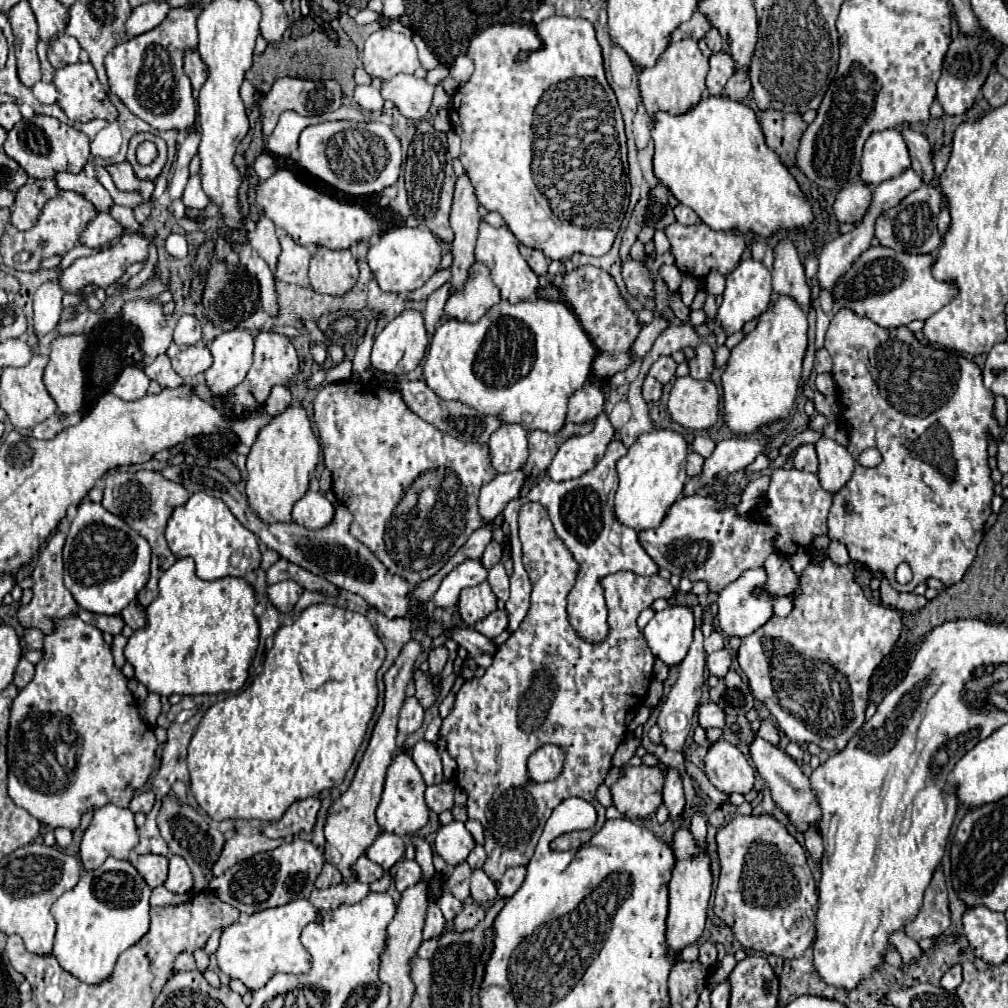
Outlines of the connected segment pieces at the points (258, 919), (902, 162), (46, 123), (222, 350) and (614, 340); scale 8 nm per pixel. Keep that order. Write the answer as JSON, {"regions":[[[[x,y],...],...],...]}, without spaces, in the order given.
{"regions":[[[[296,899],[282,907],[254,913],[246,917],[244,923],[232,923],[222,931],[216,951],[220,971],[230,979],[240,979],[250,989],[264,987],[276,973],[306,973],[312,959],[308,955],[308,949],[300,943],[300,933],[314,919],[320,919],[318,909],[314,909],[308,899]]],[[[900,129],[876,131],[868,137],[862,155],[860,179],[868,185],[878,185],[890,177],[904,173],[910,167],[910,153],[900,135]]],[[[34,115],[32,119],[22,119],[8,131],[4,141],[4,151],[34,179],[54,177],[58,171],[80,173],[90,159],[90,139],[76,127],[62,123],[48,115]]],[[[242,327],[224,331],[212,341],[210,353],[214,363],[206,371],[206,383],[212,395],[226,395],[232,387],[244,381],[252,365],[252,351],[254,337]]],[[[582,265],[572,271],[566,271],[560,281],[560,291],[566,303],[572,307],[576,317],[580,319],[584,331],[590,335],[594,345],[598,347],[598,357],[592,363],[592,371],[600,379],[608,379],[618,371],[626,371],[632,363],[630,349],[636,341],[642,323],[636,319],[636,311],[622,299],[620,289],[608,271],[600,271],[600,267]]]]}

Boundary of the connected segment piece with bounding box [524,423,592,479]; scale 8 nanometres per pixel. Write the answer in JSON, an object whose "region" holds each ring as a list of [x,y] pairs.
{"region":[[[566,423],[556,435],[550,435],[546,431],[530,431],[528,441],[530,441],[530,457],[524,465],[524,475],[526,479],[534,479],[538,477],[542,471],[548,469],[548,465],[552,463],[558,447],[570,439],[572,435],[586,435],[592,431],[592,423],[582,423],[582,425],[574,425],[574,423]]]}

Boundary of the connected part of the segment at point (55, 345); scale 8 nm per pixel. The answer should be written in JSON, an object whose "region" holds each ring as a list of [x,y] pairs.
{"region":[[[58,335],[50,343],[50,361],[44,369],[44,385],[58,403],[62,417],[80,411],[84,401],[82,353],[86,335]]]}

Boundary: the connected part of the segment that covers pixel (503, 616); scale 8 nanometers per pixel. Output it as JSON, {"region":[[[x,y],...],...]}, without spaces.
{"region":[[[496,609],[486,619],[478,621],[474,625],[476,631],[480,631],[482,635],[492,637],[492,639],[498,637],[502,631],[506,631],[506,627],[508,627],[508,611],[506,609]]]}

